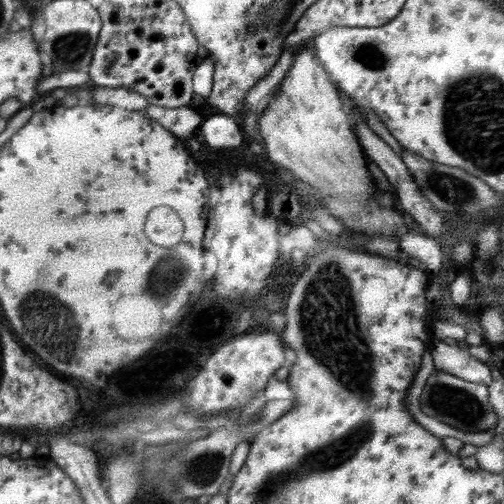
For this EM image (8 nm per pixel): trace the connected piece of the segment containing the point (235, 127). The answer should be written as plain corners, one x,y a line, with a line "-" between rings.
206,111
206,118
199,126
202,130
202,136
204,136
204,142
210,148
214,148
214,146
218,146
218,148
240,146
242,140
246,138
241,123
220,112
214,111
214,114
216,116
208,116
208,111

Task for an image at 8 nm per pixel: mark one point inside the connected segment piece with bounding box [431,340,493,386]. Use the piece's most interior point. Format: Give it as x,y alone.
452,359

